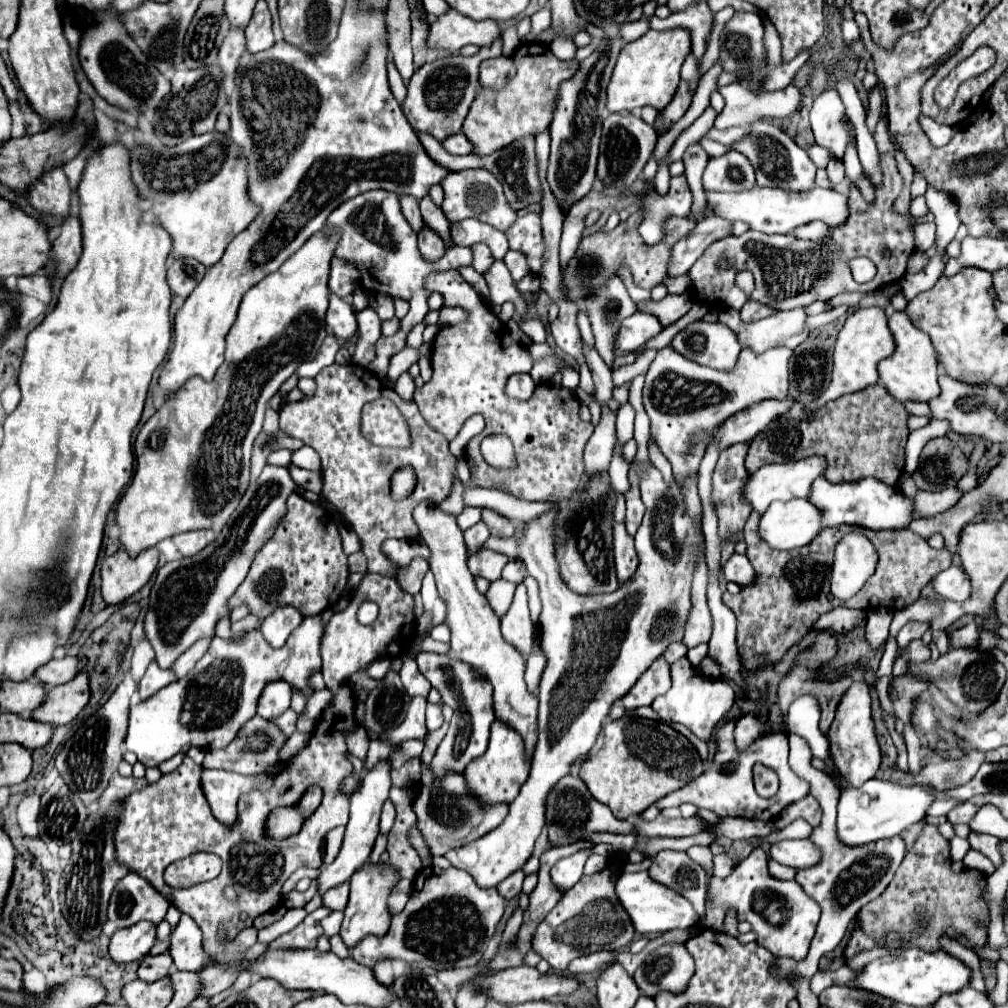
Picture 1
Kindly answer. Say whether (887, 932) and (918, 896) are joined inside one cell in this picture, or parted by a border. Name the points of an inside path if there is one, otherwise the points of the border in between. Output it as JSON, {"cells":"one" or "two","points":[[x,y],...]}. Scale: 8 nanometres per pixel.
{"cells":"one","points":[[898,911]]}

